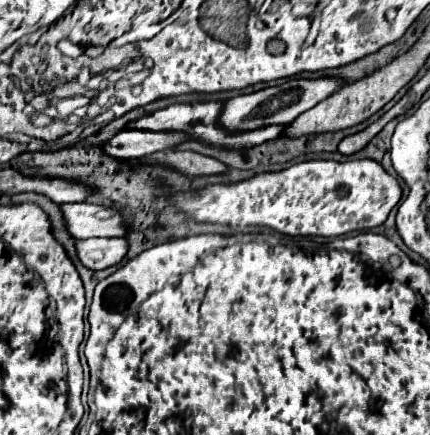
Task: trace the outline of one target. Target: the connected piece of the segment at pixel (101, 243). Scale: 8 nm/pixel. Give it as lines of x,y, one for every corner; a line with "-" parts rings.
92,237
92,239
76,239
76,253
84,267
98,271
122,261
128,251
126,239
106,239
106,237

